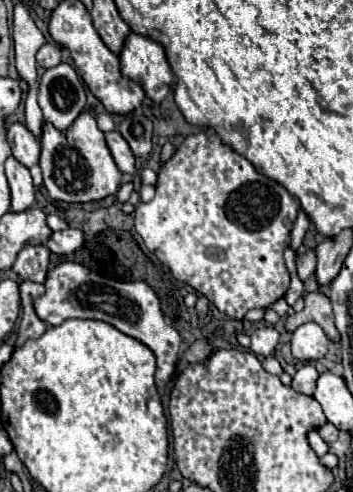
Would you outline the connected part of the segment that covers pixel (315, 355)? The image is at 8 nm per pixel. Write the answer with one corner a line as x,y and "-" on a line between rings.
304,323
292,333
292,355
300,361
318,361
328,353
330,339
316,323

